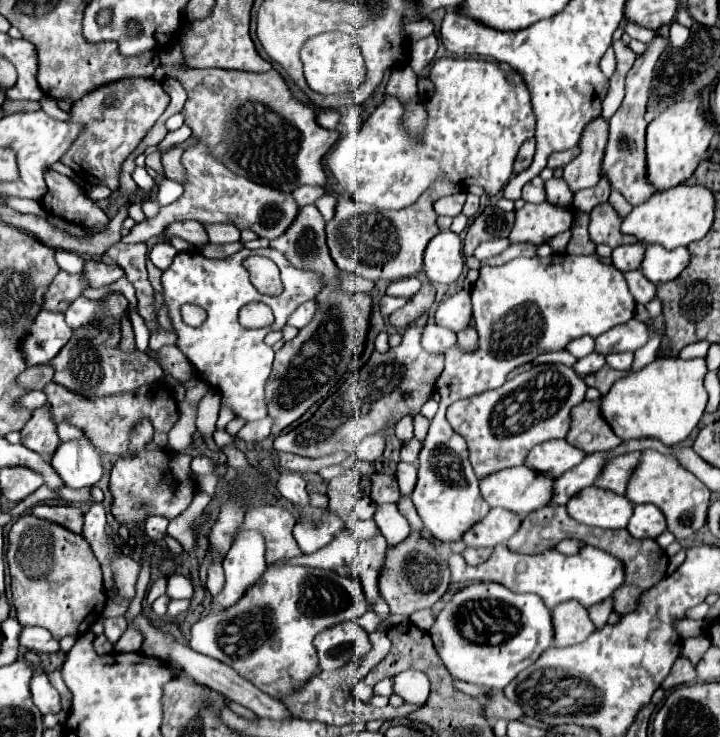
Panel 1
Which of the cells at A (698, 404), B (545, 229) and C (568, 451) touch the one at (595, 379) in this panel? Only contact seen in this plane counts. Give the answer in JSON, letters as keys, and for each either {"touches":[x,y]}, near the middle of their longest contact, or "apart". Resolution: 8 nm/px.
{"A":{"touches":[615,382]},"B":"apart","C":"apart"}

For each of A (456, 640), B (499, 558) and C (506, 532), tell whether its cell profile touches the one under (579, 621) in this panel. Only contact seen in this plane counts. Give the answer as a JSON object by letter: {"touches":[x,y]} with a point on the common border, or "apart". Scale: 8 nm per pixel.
{"A":{"touches":[553,628]},"B":{"touches":[569,600]},"C":"apart"}

